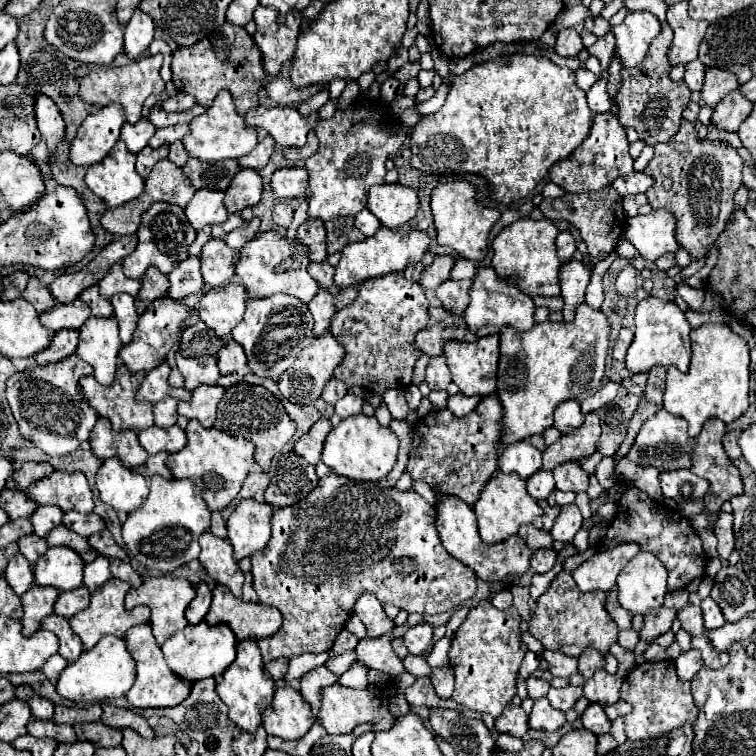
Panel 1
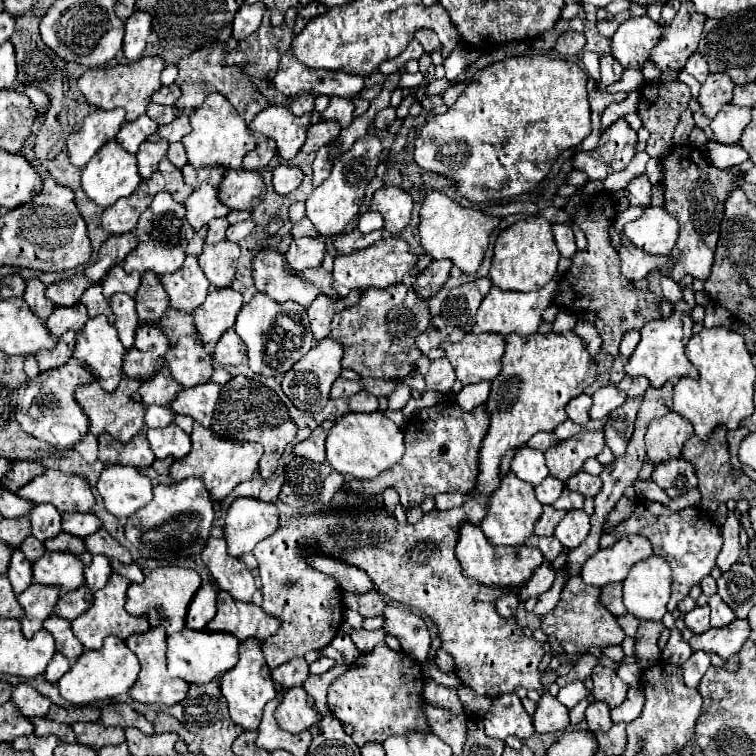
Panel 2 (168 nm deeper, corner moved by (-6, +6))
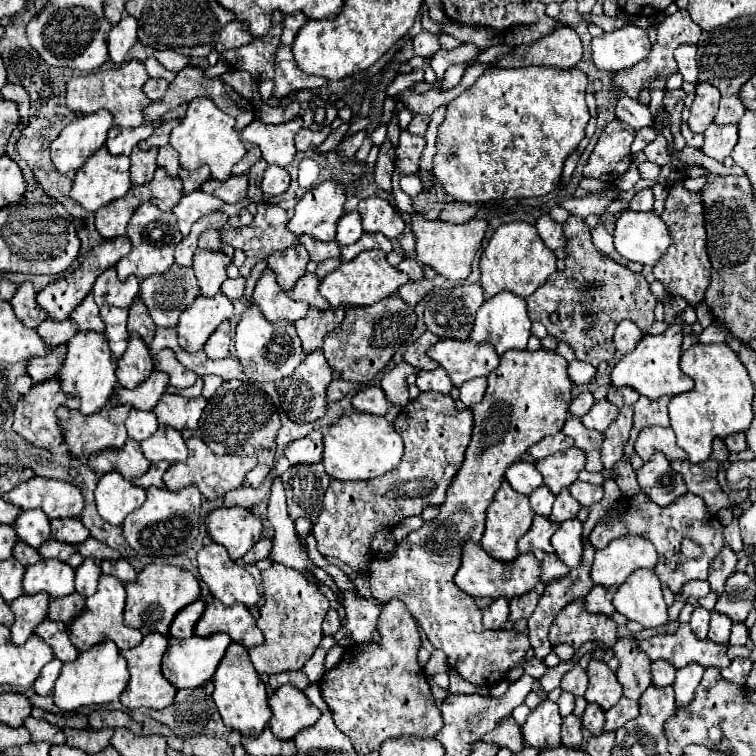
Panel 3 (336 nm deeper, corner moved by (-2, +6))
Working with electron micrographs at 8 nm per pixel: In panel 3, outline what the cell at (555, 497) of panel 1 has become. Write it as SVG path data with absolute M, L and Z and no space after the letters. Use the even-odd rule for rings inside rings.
M563 490L561 494L557 494L557 500L553 504L553 512L551 512L551 520L553 522L563 522L567 518L577 518L579 512L579 502L569 494L569 490Z

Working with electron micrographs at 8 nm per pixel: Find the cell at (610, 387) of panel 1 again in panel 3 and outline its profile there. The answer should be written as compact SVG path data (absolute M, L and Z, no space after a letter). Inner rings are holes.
M607 398L597 400L595 406L583 416L583 424L591 430L605 432L607 426L617 418L617 412L619 412L619 408L613 402L609 402Z

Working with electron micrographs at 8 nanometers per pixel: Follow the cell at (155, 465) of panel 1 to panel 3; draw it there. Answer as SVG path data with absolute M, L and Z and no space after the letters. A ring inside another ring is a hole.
M167 462L151 464L151 468L147 470L147 474L143 474L143 476L139 476L139 478L133 478L131 482L133 482L133 484L137 484L137 486L141 486L141 488L149 488L149 486L165 488L165 484L163 484L161 476L163 476L163 472L165 472L167 468L169 468L169 464L167 464Z

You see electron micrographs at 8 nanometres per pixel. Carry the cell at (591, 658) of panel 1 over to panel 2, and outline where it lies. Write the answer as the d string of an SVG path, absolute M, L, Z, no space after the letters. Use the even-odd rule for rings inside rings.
M583 654L581 660L571 668L571 672L569 672L567 676L557 678L557 684L559 684L559 686L565 686L565 684L569 684L569 682L573 682L573 680L581 680L581 682L585 682L587 678L591 678L591 672L593 672L595 664L597 664L597 658L595 658L595 656L591 656L591 654Z

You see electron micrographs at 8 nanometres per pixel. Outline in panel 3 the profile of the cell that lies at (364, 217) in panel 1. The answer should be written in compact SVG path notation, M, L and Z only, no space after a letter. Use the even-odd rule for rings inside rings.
M357 212L341 216L341 220L337 224L337 242L339 244L353 244L355 240L359 240L361 234L363 234L363 226L361 226L361 218Z

